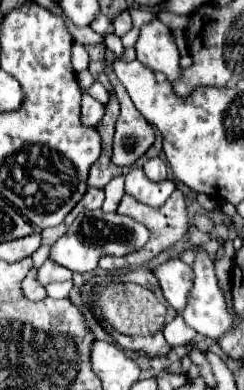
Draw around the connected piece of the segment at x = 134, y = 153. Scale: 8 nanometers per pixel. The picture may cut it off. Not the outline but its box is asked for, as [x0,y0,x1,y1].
[105,49,155,167]

